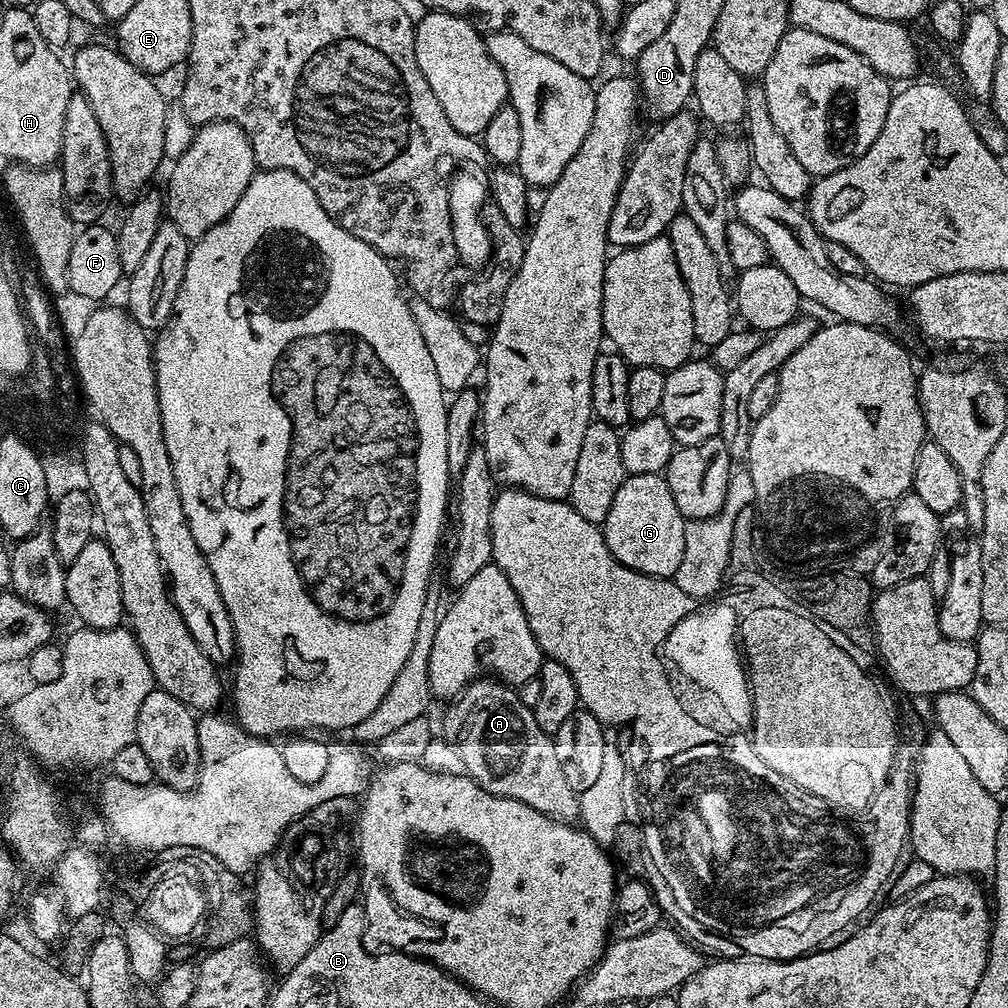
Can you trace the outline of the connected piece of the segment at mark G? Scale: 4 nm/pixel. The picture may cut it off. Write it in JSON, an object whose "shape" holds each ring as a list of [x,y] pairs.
{"shape":[[[625,475],[618,494],[614,494],[602,531],[606,546],[618,563],[647,576],[672,578],[682,560],[685,523],[684,515],[674,506],[674,494],[670,494],[663,475]]]}

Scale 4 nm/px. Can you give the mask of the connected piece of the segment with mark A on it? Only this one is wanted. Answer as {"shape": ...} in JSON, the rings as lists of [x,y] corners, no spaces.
{"shape":[[[481,678],[472,681],[459,696],[455,697],[447,705],[448,713],[444,716],[444,732],[442,732],[443,739],[447,740],[449,744],[455,745],[456,750],[461,758],[460,768],[471,778],[482,790],[486,790],[495,796],[502,798],[510,798],[522,802],[526,806],[530,806],[534,810],[541,812],[543,816],[550,817],[551,820],[559,820],[561,822],[575,821],[579,814],[579,795],[569,787],[569,783],[565,781],[565,777],[561,771],[561,765],[558,763],[558,755],[555,750],[555,742],[553,737],[548,736],[538,726],[538,722],[534,718],[531,708],[527,708],[519,701],[519,694],[515,687],[509,686],[495,678]]]}

